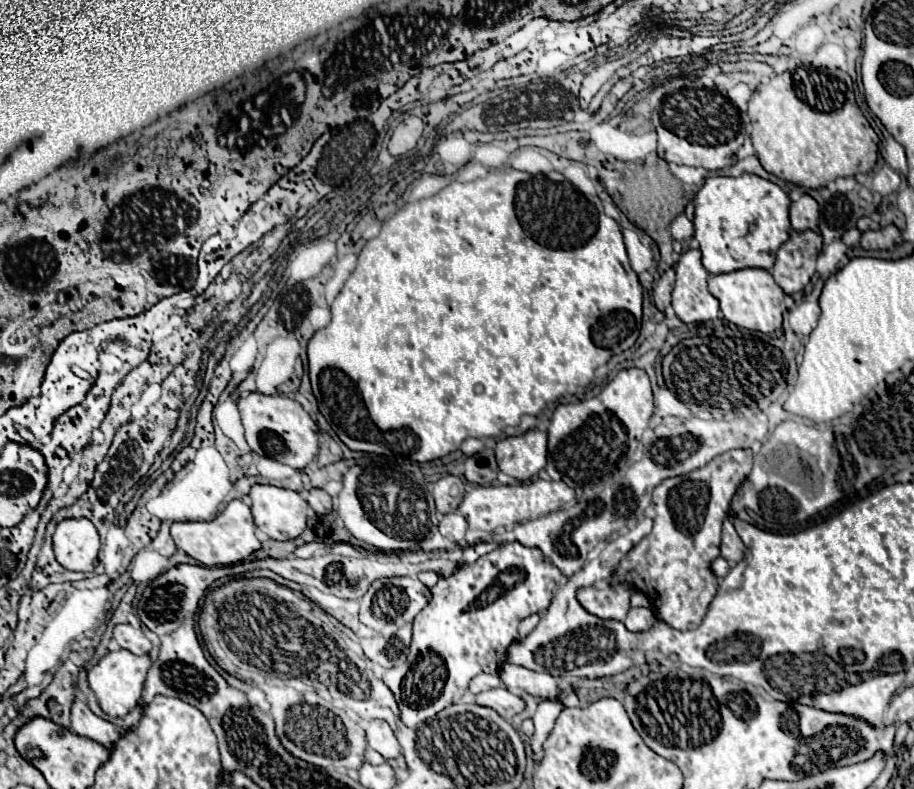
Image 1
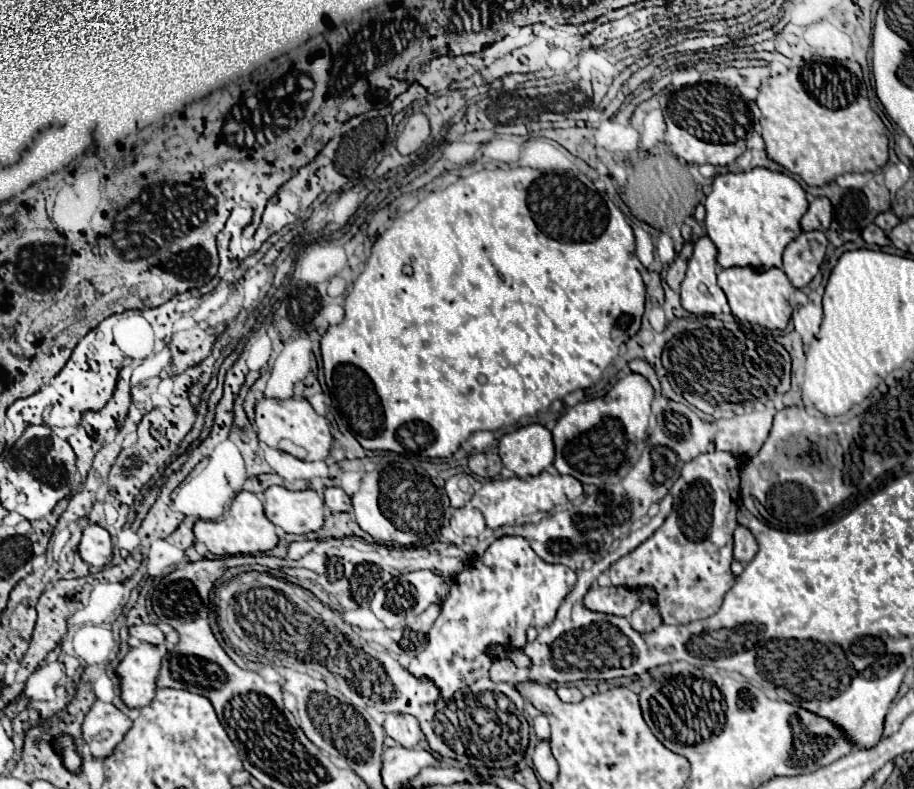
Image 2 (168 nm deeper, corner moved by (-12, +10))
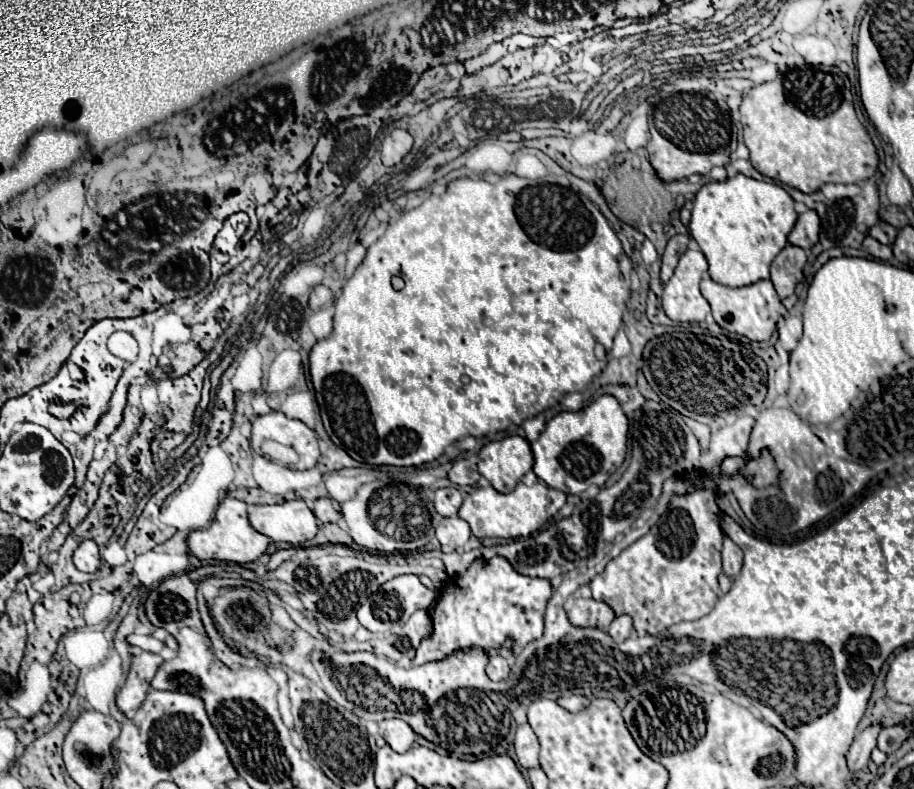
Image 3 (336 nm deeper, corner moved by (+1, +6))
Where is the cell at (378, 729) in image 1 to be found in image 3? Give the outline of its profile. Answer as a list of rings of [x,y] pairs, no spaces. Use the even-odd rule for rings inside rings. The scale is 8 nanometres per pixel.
[[[382,720],[380,734],[390,744],[390,748],[400,754],[406,752],[416,740],[414,730],[404,720]]]

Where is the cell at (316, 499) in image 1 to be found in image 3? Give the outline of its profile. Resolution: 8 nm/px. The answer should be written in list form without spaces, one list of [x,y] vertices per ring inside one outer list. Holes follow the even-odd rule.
[[[318,498],[314,500],[314,506],[312,506],[312,512],[314,516],[320,520],[320,522],[338,522],[340,520],[340,504],[332,498]]]

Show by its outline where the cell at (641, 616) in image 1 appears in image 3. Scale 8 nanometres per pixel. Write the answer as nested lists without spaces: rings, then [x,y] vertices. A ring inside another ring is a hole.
[[[618,616],[618,618],[614,618],[614,622],[608,628],[608,634],[612,636],[612,640],[616,640],[616,644],[624,642],[632,632],[634,632],[634,628],[632,628],[630,616]]]

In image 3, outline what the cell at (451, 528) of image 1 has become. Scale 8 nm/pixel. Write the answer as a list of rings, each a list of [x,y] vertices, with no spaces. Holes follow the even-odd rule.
[[[458,516],[442,518],[442,522],[436,526],[436,538],[442,544],[442,548],[464,546],[470,536],[472,536],[470,526]]]

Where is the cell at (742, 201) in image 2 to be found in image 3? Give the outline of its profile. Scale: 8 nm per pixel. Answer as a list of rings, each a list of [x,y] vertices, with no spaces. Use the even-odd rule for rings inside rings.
[[[738,174],[724,182],[704,184],[698,190],[688,230],[708,260],[710,278],[736,288],[770,278],[770,264],[788,244],[786,238],[796,218],[794,200],[782,186]]]

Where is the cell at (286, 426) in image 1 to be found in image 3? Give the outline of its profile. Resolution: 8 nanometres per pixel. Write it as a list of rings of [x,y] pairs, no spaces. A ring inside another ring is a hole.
[[[270,412],[266,416],[256,416],[252,420],[252,450],[260,454],[260,446],[264,440],[276,440],[280,444],[286,444],[296,450],[300,456],[300,462],[296,470],[308,470],[314,468],[320,456],[318,448],[318,436],[314,430],[310,430],[304,422],[286,418],[282,412]]]

